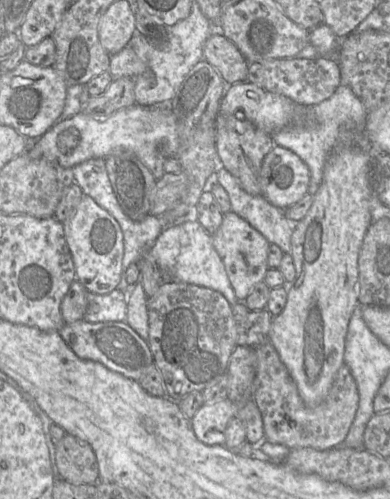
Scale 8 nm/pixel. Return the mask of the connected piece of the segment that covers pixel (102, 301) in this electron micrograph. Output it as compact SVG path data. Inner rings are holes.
M116 288L108 294L87 291L87 308L84 320L97 322L126 321L127 294Z

